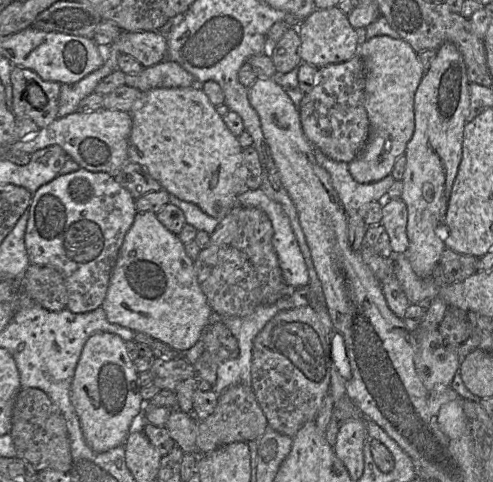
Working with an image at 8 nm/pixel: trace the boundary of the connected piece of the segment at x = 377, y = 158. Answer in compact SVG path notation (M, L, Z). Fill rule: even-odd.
M375 36L358 45L357 55L362 60L365 73L364 107L370 123L367 143L358 156L348 163L353 179L359 183L377 182L391 174L396 159L404 155L406 145L414 133L414 96L423 77L417 53L402 39Z

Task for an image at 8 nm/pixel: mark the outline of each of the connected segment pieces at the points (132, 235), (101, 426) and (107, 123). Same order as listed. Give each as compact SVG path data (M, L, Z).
M151 211L136 213L124 237L101 307L110 323L145 333L180 352L196 344L213 313L198 283L194 260L186 254L184 243L168 231Z
M97 332L86 341L71 383L71 402L88 446L105 452L124 445L131 421L143 411L138 372L130 359L125 341L109 332Z
M100 109L93 112L74 112L57 118L30 137L19 139L7 147L8 155L33 154L45 147L60 146L80 168L91 172L115 174L128 159L128 139L132 128L129 112Z

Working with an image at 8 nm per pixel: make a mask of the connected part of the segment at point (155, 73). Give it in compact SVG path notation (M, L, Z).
M164 59L150 67L143 67L137 74L125 74L125 85L142 92L154 88L182 88L196 85L192 74L178 63Z

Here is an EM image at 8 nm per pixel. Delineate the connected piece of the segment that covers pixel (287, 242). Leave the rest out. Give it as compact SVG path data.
M261 189L244 190L237 197L237 205L260 209L269 217L273 226L272 244L284 282L290 290L308 285L307 265L282 206L270 199Z

